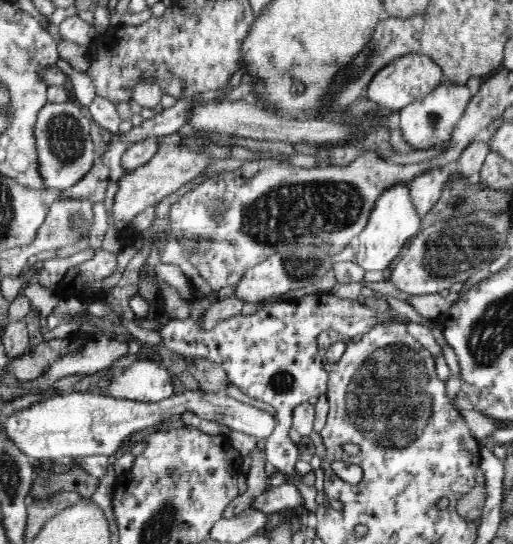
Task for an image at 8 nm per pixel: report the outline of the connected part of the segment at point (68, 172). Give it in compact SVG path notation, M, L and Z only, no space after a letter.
M48 101L37 114L35 138L38 171L45 190L64 191L80 182L92 170L96 152L90 138L90 118L77 102Z

